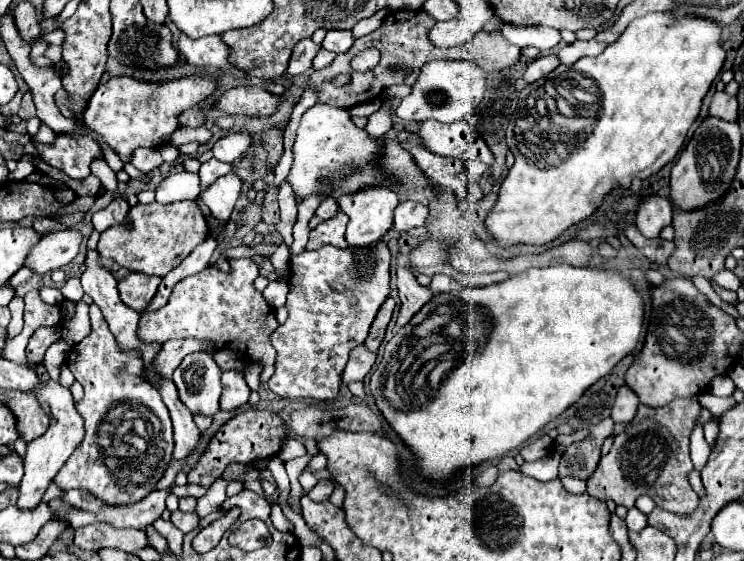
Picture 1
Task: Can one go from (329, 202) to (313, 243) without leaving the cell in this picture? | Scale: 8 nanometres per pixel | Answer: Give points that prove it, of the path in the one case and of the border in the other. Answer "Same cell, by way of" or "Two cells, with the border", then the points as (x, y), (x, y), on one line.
Two cells, with the border (311, 231), (320, 223), (323, 223), (324, 221), (327, 221), (328, 219), (335, 217), (336, 213), (339, 210)

